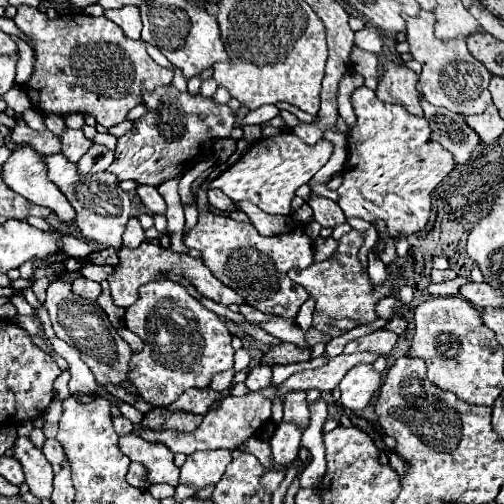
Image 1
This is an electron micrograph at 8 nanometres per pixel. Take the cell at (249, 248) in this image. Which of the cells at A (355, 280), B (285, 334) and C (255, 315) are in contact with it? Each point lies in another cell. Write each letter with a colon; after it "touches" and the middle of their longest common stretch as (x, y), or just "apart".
A: touches (294, 281)
B: touches (284, 317)
C: touches (259, 309)

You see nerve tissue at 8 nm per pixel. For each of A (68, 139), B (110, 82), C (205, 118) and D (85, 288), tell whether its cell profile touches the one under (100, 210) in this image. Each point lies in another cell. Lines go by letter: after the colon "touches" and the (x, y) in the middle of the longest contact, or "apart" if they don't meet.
A: touches (67, 158)
B: apart
C: touches (114, 174)
D: apart

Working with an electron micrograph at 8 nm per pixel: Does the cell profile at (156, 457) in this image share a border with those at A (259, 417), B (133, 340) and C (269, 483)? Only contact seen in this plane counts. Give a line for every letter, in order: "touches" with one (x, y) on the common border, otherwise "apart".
A: touches (155, 442)
B: apart
C: apart

